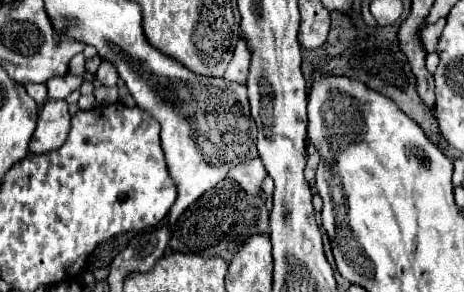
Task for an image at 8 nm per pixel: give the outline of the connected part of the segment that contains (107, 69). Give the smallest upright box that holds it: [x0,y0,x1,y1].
[95,61,119,87]

